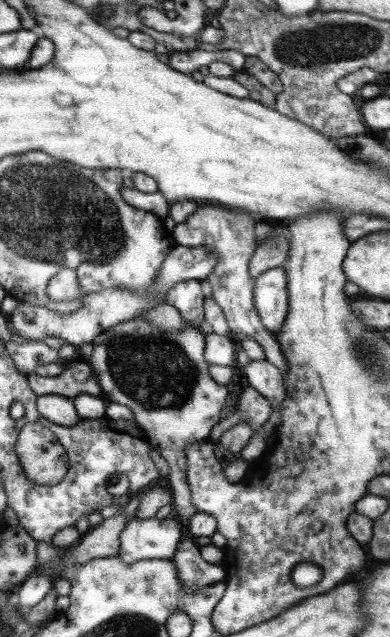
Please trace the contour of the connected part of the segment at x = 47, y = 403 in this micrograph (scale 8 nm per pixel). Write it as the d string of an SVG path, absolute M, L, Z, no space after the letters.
M42 395L35 397L36 411L49 422L64 427L78 423L78 415L72 405L72 398L62 395Z

